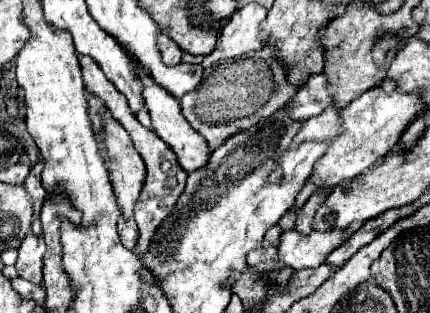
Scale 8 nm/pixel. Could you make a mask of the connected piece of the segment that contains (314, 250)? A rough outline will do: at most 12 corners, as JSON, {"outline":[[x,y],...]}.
{"outline":[[346,229],[280,235],[278,255],[294,269],[318,267],[346,243]]}

